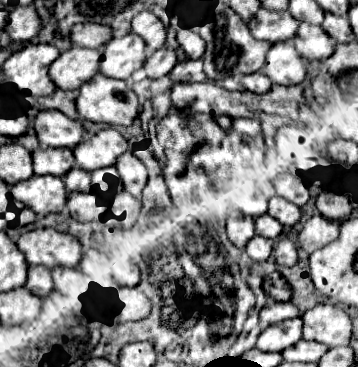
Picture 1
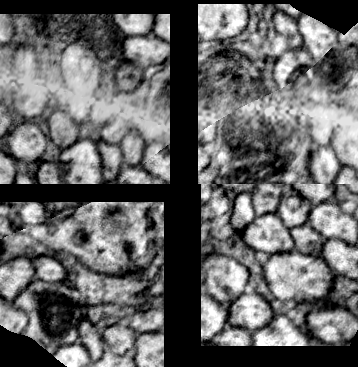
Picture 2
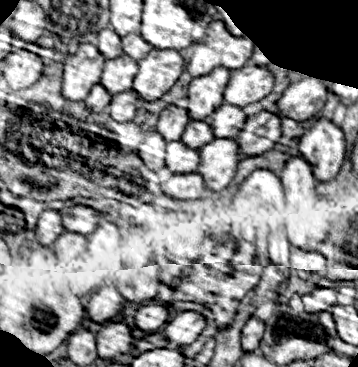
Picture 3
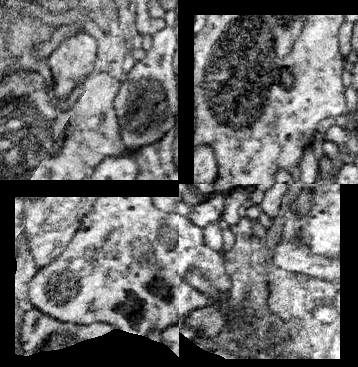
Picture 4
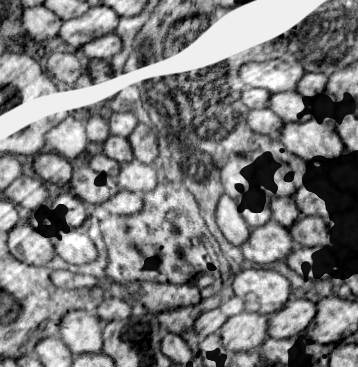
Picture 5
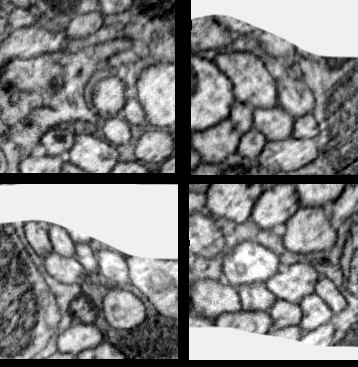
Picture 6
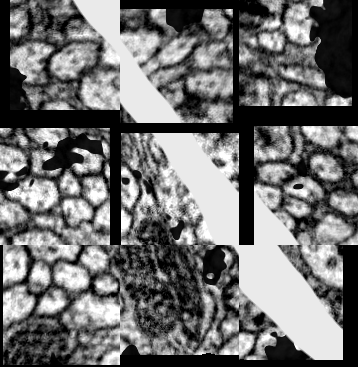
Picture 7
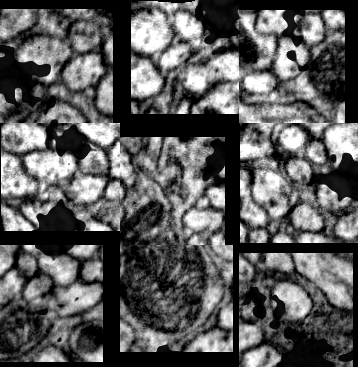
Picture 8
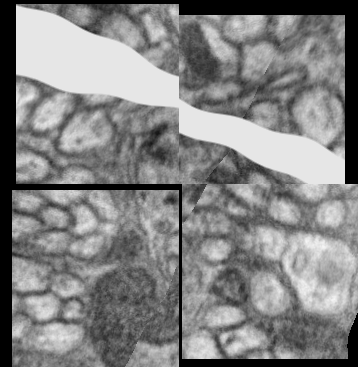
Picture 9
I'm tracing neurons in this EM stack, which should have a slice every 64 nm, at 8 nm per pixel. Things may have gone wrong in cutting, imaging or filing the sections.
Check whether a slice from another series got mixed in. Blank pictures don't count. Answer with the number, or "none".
4

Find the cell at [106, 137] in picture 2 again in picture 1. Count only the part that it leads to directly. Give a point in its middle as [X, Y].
[286, 253]

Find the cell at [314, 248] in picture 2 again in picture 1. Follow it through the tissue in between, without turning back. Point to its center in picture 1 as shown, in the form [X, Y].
[58, 162]

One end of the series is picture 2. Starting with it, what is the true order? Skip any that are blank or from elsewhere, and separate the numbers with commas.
2, 8, 6, 9, 3, 5, 7, 1

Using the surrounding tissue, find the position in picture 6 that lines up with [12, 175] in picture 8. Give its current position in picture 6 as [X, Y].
[198, 27]

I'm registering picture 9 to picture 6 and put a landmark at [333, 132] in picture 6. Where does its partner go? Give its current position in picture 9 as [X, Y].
[97, 313]

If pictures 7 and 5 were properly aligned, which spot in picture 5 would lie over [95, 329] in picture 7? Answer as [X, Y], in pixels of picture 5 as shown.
[265, 57]

